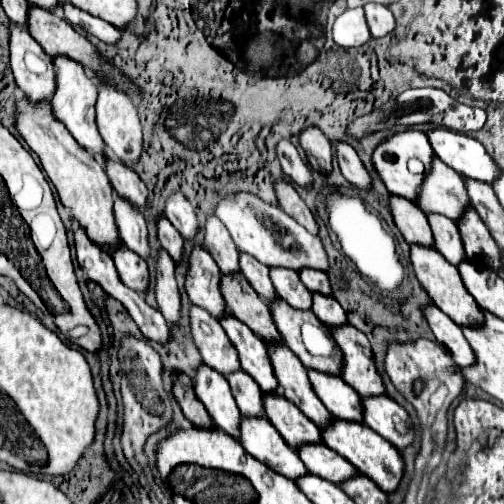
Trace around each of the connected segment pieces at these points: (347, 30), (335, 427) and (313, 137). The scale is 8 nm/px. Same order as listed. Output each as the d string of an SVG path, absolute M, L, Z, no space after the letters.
M362 7L346 9L340 17L336 17L332 27L332 39L340 47L360 47L370 39Z
M332 419L332 427L322 427L320 435L322 435L322 443L328 449L332 449L338 455L342 455L344 459L348 459L360 473L370 477L382 491L396 489L396 485L402 477L402 467L404 467L400 451L392 443L382 439L378 433L374 433L370 427L366 427L364 423L358 423L358 421Z
M306 127L300 131L300 145L306 151L308 163L320 171L320 173L330 173L332 169L332 147L326 135L318 127Z

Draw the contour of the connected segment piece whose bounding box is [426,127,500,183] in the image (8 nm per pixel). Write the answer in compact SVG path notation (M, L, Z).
M438 127L438 129L430 129L426 137L434 153L460 175L490 183L500 173L500 167L492 161L486 149L476 139L464 133Z

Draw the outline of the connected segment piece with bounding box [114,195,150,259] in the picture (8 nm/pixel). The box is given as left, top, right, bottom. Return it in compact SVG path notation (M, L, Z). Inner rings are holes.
M116 195L114 215L116 215L116 227L120 231L120 239L124 241L124 245L146 259L150 255L150 247L146 241L148 231L146 231L146 223L140 209L132 205L128 199Z

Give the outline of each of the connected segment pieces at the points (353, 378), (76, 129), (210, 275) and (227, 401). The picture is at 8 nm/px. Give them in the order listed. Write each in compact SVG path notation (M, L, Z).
M352 325L328 327L328 331L342 353L344 367L340 369L340 377L352 385L358 395L382 395L384 385L376 373L372 349L366 335Z
M52 57L52 63L56 63L56 93L52 97L52 109L56 119L60 119L68 131L72 131L72 137L88 151L94 151L96 155L104 155L104 141L96 129L96 121L94 121L94 105L96 105L96 85L94 81L88 77L88 73L84 71L84 67L80 67L80 63L76 63L74 59L68 57Z
M194 245L190 253L190 265L184 277L184 291L188 293L194 305L204 307L216 319L220 319L220 315L226 313L218 281L220 281L218 265L204 247Z
M198 365L194 375L194 393L198 401L206 407L208 415L228 435L238 439L240 425L240 409L230 393L230 385L218 371L212 371L208 365Z

